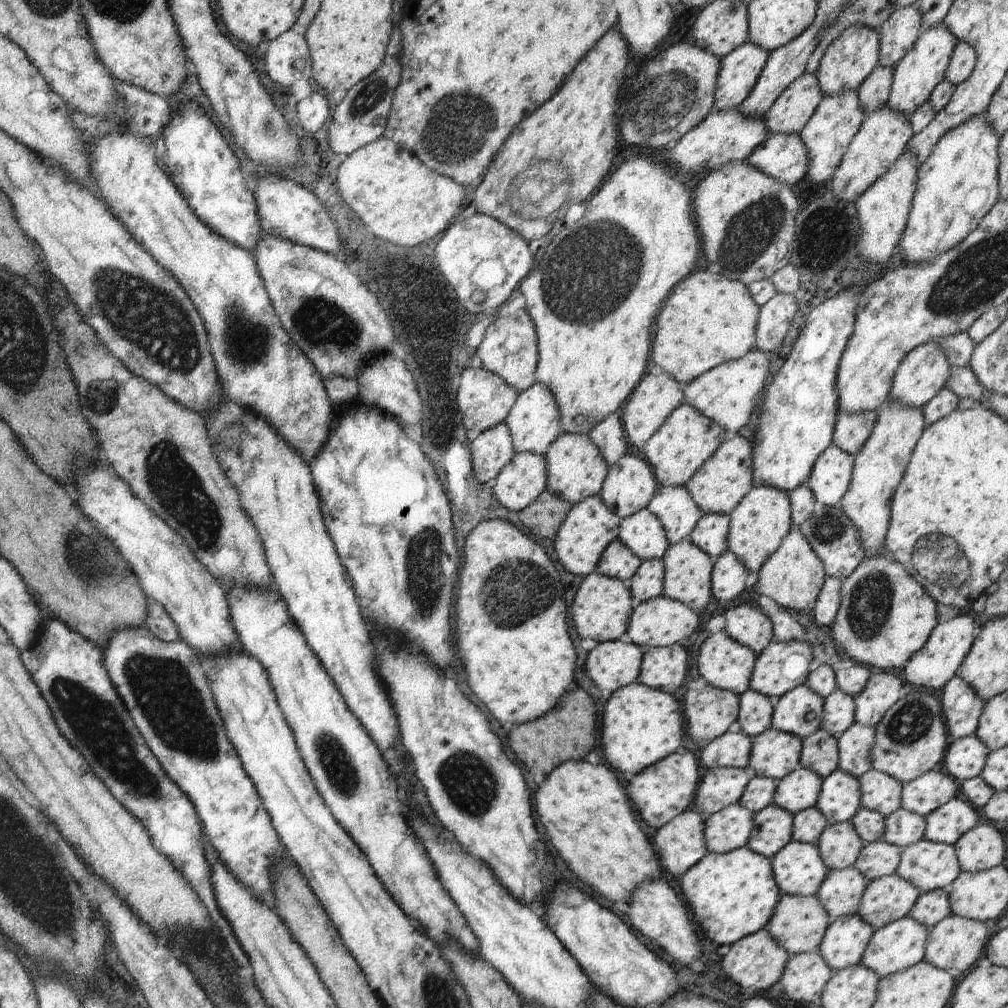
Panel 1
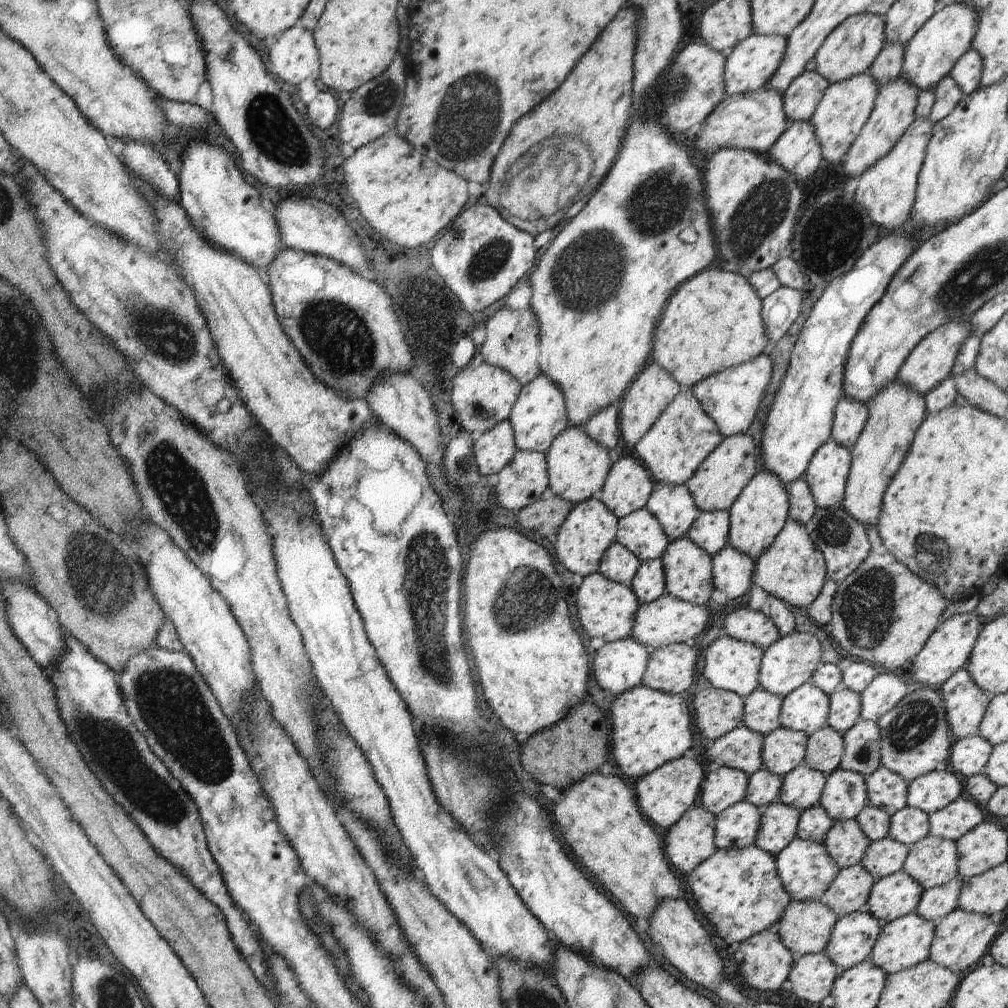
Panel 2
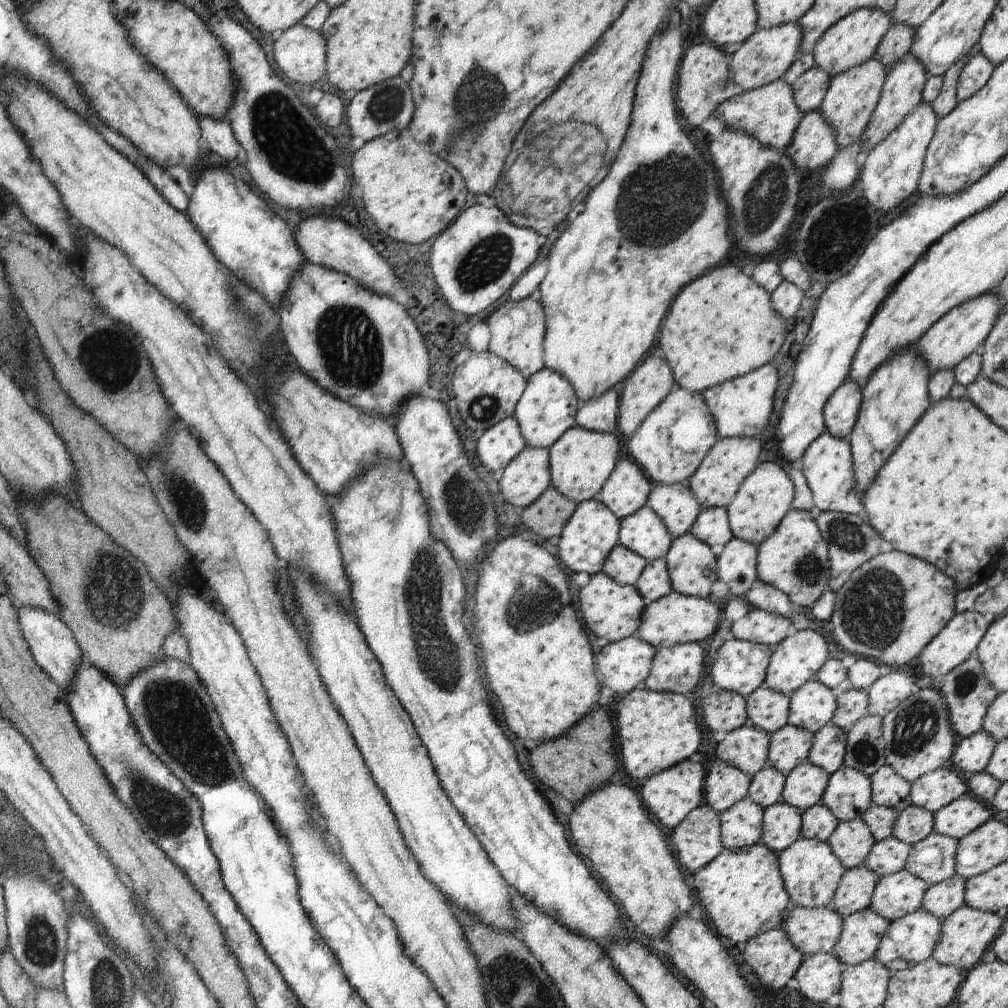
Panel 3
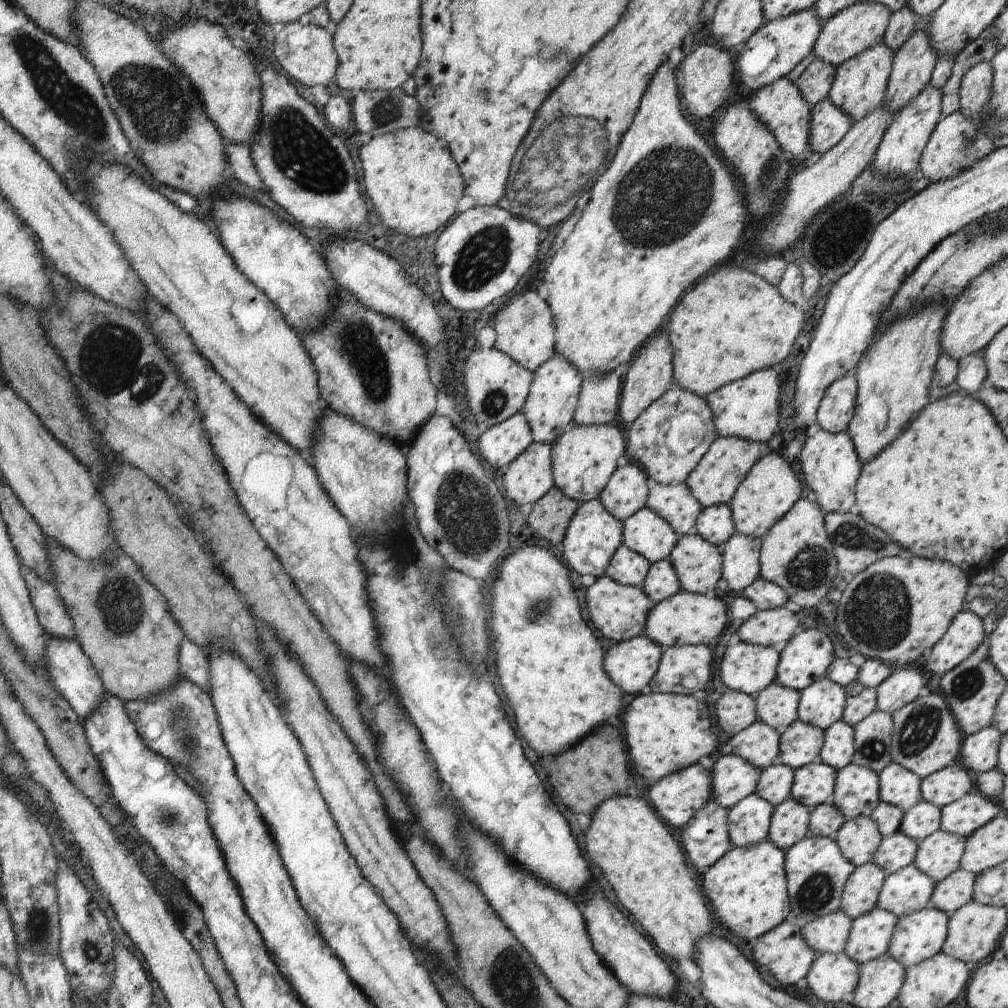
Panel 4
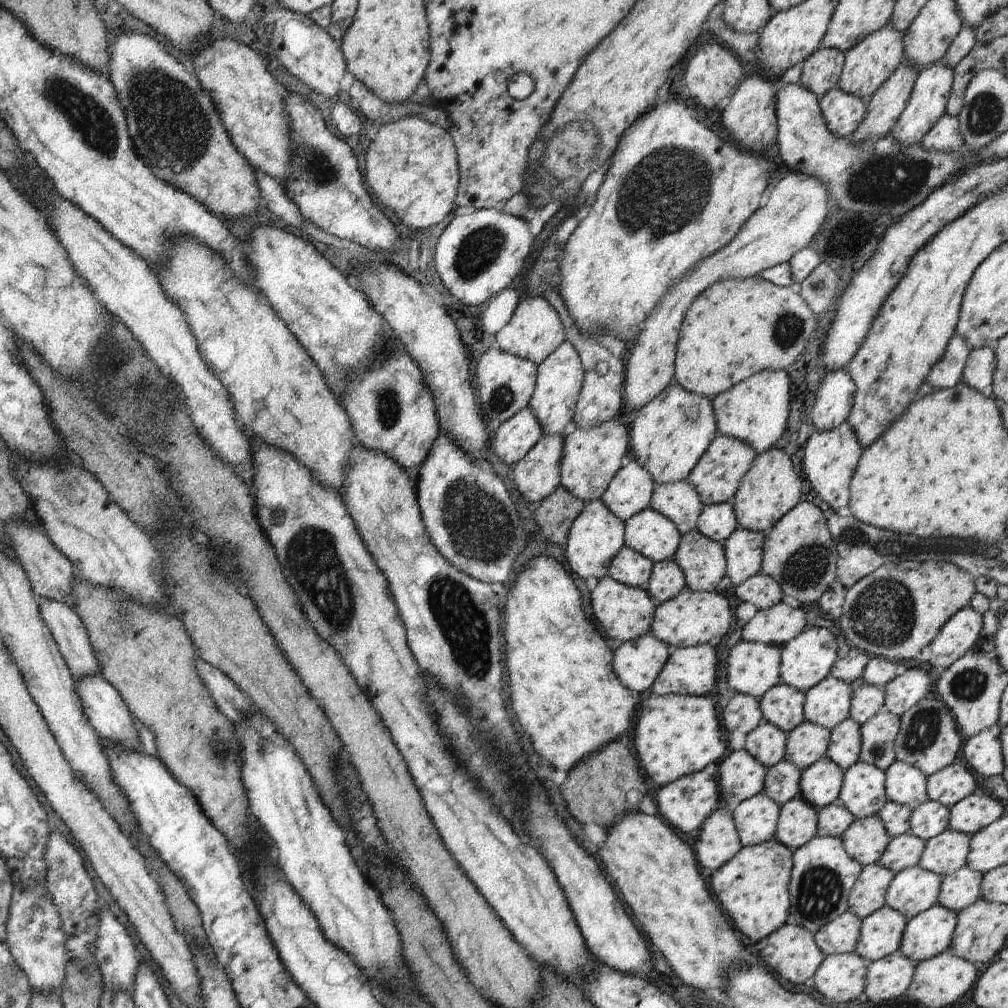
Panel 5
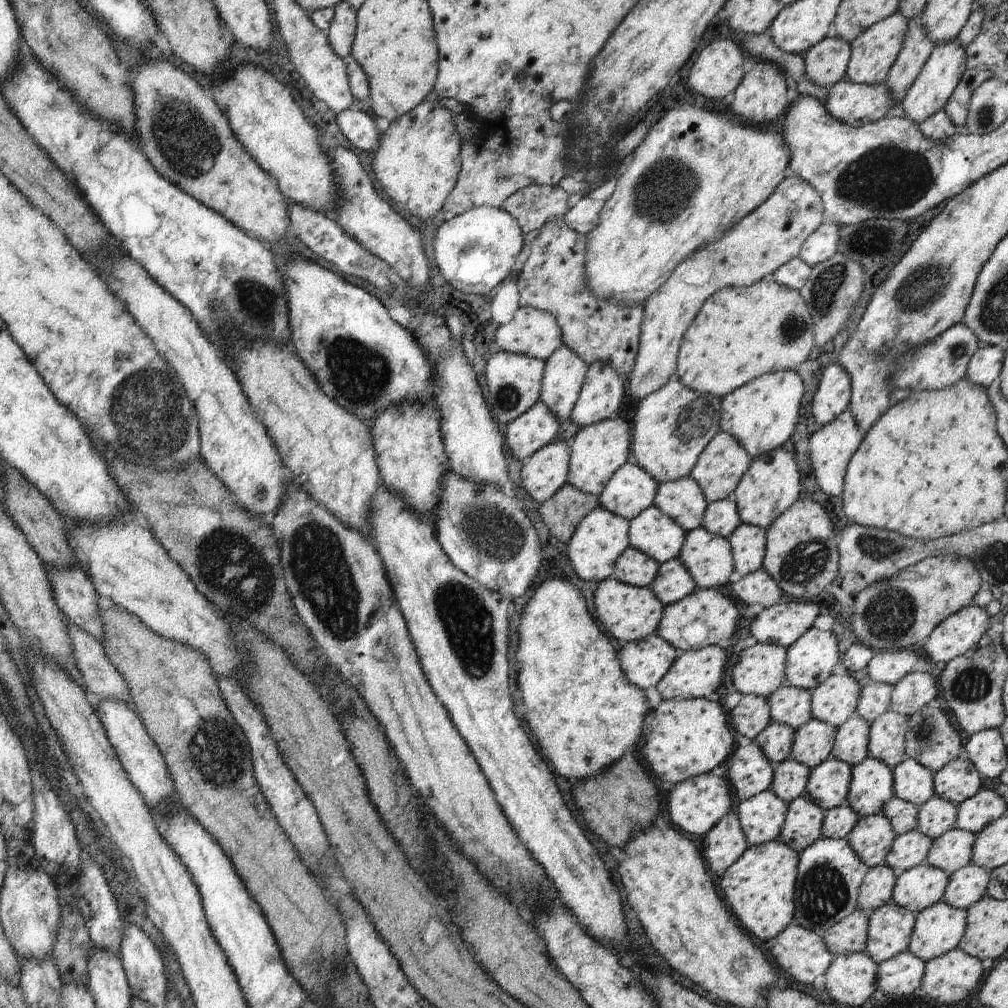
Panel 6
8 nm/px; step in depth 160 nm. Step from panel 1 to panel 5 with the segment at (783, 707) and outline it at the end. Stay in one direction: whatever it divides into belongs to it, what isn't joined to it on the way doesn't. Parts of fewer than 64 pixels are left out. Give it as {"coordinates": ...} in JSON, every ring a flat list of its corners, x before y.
{"coordinates":[[832,674,805,691,803,704,806,721,831,731,849,717,853,692,847,682]]}

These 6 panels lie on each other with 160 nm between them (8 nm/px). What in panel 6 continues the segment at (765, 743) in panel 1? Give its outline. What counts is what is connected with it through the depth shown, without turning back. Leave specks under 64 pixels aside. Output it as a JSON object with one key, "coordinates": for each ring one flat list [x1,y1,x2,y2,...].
{"coordinates":[[810,719,795,731,790,758,808,768,814,768,831,757,837,728]]}

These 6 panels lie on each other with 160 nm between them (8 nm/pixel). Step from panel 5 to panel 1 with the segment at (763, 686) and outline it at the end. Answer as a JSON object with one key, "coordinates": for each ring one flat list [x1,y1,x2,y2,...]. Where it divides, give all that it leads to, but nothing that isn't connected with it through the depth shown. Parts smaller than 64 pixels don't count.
{"coordinates":[[724,630,712,634,701,645,698,656,698,672,701,680,706,680,712,686,731,690,741,695,749,689,750,677,758,654,751,648,730,638]]}

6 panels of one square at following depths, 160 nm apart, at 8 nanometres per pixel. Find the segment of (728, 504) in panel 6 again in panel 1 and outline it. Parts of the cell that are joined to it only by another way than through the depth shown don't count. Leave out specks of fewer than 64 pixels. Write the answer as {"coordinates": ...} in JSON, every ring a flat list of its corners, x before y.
{"coordinates":[[703,514,694,526,688,540,715,560,728,549,729,522,729,515]]}

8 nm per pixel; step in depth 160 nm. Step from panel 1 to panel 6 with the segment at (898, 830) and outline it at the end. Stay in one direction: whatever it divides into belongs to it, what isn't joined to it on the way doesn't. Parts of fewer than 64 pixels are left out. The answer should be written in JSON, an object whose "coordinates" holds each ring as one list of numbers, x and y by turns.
{"coordinates":[[934,795,918,809,918,826,916,830,931,839,942,836,946,831,954,829,957,817,957,805]]}

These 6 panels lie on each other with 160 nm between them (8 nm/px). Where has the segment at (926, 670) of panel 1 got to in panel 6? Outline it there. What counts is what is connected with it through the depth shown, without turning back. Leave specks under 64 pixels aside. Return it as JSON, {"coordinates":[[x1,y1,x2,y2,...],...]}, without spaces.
{"coordinates":[[967,606,934,628,920,652,936,663,947,663,978,644,992,626,990,619,985,608]]}

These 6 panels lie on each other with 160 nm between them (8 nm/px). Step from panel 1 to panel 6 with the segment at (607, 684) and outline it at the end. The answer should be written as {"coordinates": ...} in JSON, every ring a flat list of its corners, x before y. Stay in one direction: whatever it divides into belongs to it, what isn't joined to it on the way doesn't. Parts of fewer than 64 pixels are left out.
{"coordinates":[[654,632,624,644,618,652,618,662,627,681,645,691,664,678,674,659,683,652]]}

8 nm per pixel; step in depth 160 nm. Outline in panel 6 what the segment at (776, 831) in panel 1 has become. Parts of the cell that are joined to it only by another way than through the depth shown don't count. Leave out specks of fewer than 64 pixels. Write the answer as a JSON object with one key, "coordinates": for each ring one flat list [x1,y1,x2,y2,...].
{"coordinates":[[802,794,788,803,779,840,797,853,801,853,822,836,823,818,822,807,806,794]]}

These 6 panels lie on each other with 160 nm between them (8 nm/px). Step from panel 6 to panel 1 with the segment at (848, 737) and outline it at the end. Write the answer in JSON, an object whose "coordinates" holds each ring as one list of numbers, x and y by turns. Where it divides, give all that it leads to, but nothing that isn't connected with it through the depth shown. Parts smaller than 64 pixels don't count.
{"coordinates":[[820,728,802,740,801,766,819,774,830,776,839,768,837,738]]}

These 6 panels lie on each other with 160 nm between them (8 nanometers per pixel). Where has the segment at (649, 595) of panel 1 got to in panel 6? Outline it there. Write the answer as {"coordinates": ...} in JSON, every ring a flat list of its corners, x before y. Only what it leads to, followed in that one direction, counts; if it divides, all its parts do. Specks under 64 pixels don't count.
{"coordinates":[[678,557,660,565,650,588,664,606,674,604,697,590,693,578]]}

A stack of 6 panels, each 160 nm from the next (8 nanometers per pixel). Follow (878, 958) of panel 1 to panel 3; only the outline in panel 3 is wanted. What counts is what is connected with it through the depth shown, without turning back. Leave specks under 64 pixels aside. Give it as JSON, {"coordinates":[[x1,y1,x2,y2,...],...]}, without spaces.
{"coordinates":[[920,908,916,912,892,921,886,934,883,934,875,958,891,972,903,971,908,966,917,965,933,956,937,945,942,923,939,918]]}

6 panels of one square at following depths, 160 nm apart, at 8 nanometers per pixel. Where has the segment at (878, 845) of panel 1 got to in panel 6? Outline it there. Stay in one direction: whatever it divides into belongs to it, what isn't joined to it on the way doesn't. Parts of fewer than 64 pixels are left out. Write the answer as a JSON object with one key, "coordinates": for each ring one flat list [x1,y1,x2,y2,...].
{"coordinates":[[917,830,897,835,884,864,888,865,896,876,912,867,926,864,926,857,933,845,933,839]]}

